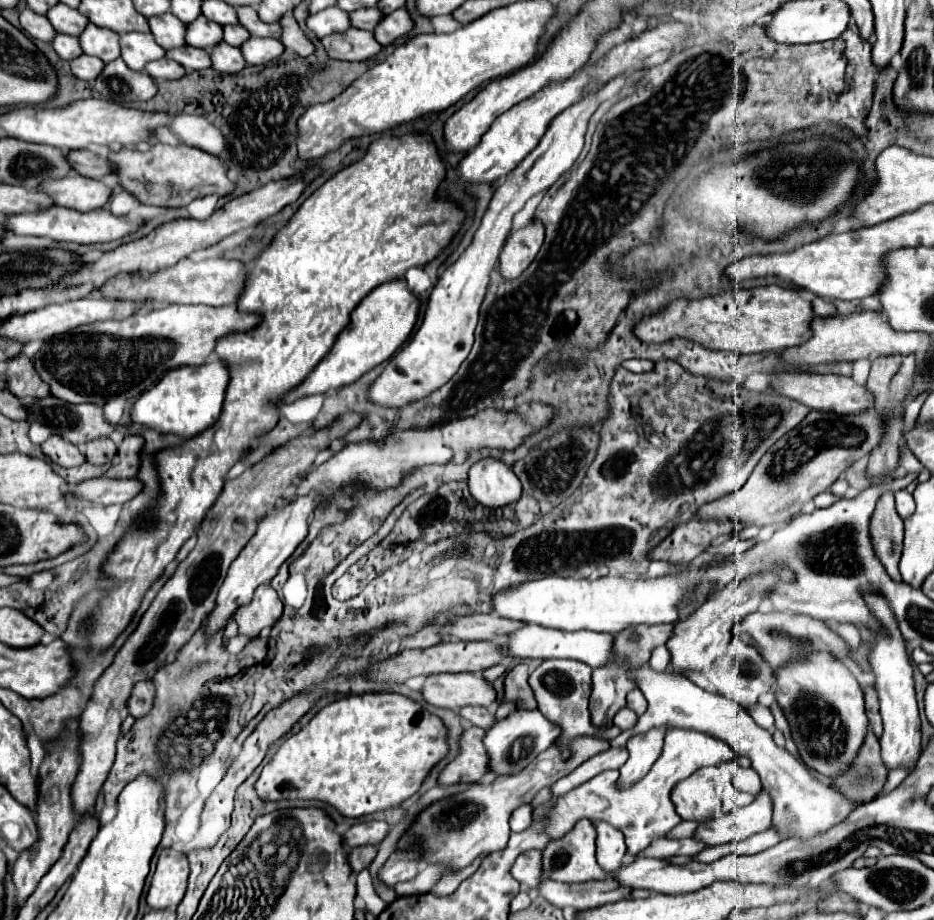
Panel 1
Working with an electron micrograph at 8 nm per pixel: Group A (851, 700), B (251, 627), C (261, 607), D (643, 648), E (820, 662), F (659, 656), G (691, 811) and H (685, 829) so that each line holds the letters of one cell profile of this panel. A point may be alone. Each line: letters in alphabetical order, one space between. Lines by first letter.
A E
B C
D
F
G
H

